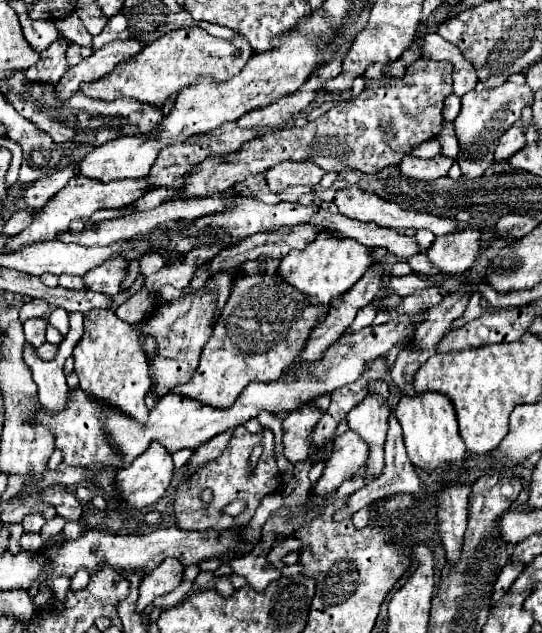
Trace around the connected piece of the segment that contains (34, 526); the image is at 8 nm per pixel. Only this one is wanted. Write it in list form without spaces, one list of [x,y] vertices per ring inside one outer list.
[[[27,514],[25,518],[23,518],[23,528],[27,530],[27,532],[39,532],[41,530],[41,526],[45,524],[45,518],[43,518],[43,514]]]

